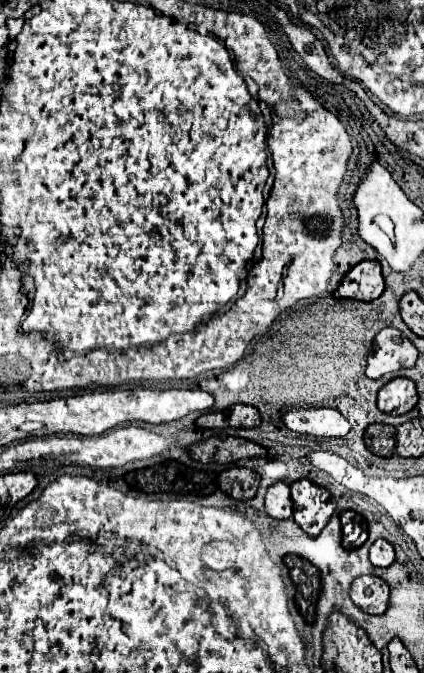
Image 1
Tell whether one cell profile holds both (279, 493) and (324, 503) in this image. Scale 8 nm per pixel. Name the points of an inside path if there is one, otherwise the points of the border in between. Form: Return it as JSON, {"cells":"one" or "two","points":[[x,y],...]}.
{"cells":"two","points":[[290,484],[291,495],[294,503],[293,518]]}

